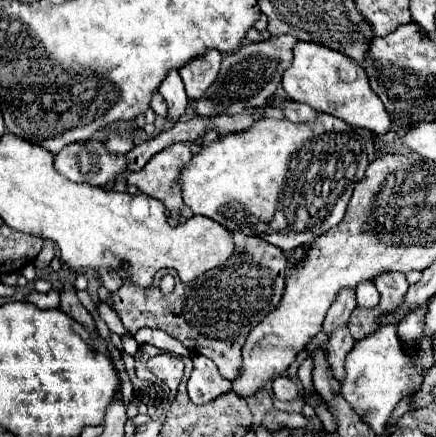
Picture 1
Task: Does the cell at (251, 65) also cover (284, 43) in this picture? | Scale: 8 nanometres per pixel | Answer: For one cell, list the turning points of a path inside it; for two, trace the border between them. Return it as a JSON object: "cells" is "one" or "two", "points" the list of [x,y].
{"cells":"one","points":[[259,59]]}

